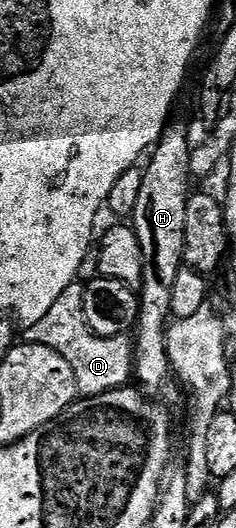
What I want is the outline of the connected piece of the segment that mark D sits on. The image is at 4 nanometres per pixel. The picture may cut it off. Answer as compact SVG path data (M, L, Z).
M73 282L61 292L49 312L37 320L36 324L26 327L21 334L22 341L39 343L51 348L58 355L65 356L73 368L77 380L78 395L91 397L107 391L124 389L134 375L134 341L130 335L99 338L88 328L84 318L84 285Z

